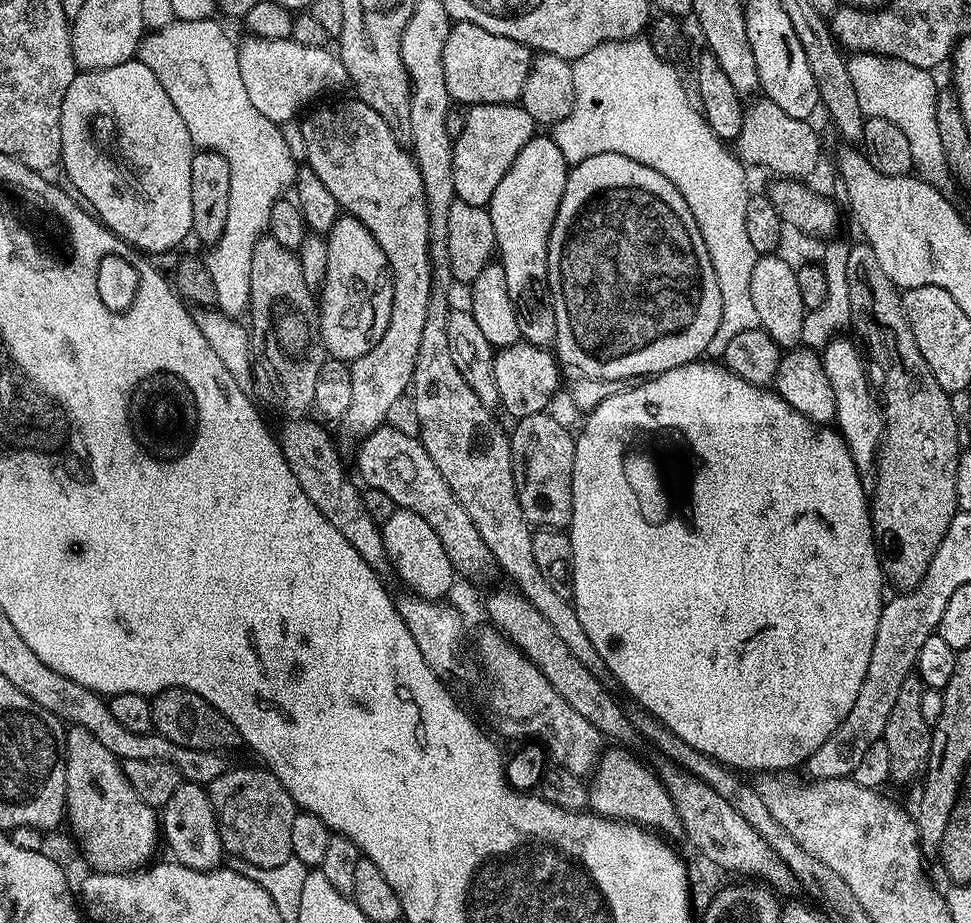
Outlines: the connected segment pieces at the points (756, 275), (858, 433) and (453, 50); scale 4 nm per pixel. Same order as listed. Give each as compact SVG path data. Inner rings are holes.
M779 247L761 248L750 262L747 293L750 306L754 306L759 324L766 326L781 342L799 340L802 336L802 314L805 310L802 289L798 286L798 274L793 257L780 252Z
M837 336L824 347L825 368L829 379L833 381L834 402L833 413L838 418L841 429L847 439L849 449L853 454L859 472L862 475L871 475L873 457L880 438L880 417L878 406L871 399L868 372L866 364L859 350L846 339L846 336Z
M457 20L451 25L446 36L444 66L446 86L457 100L475 102L477 100L510 100L519 97L524 81L524 68L528 65L529 49L522 42L509 36L498 34L478 22Z

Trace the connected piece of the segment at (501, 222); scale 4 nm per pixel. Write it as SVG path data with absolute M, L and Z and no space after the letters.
M533 131L522 150L514 154L510 170L502 174L502 182L498 182L498 190L494 190L488 204L490 214L494 214L498 252L510 272L510 286L523 327L527 335L543 342L556 335L555 323L544 317L544 311L549 311L550 302L556 298L552 288L552 243L573 171L574 162L557 142L555 131Z

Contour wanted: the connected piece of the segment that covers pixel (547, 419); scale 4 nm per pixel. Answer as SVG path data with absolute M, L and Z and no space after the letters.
M552 410L530 412L516 433L516 469L526 514L536 528L571 529L574 518L577 429L572 429Z

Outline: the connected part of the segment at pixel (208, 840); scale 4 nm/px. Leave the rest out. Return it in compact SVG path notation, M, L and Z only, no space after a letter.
M181 782L166 794L162 802L162 811L164 813L164 831L162 835L162 844L166 849L167 855L173 860L177 860L182 866L186 866L195 872L212 872L219 869L225 863L226 849L210 814L204 805L204 795L200 793L199 787L192 782Z

